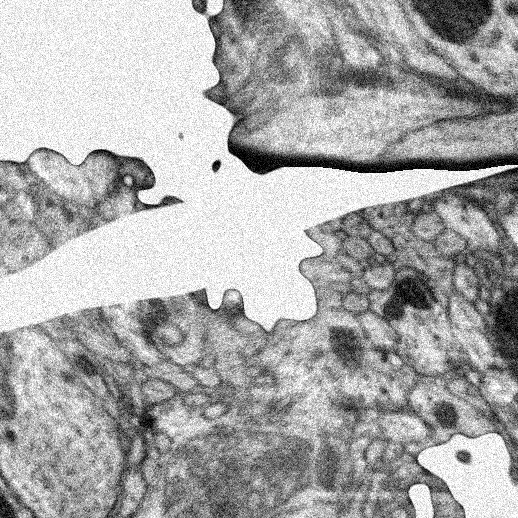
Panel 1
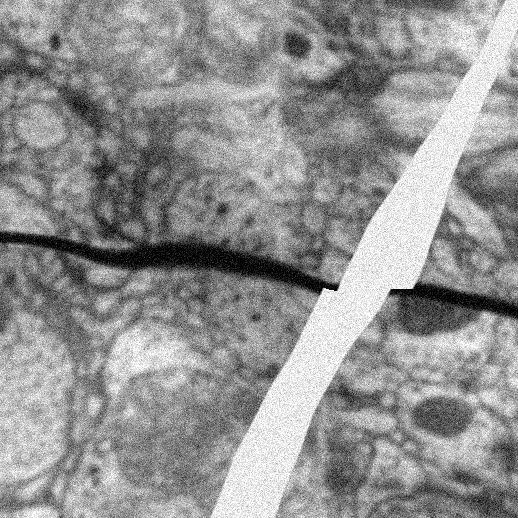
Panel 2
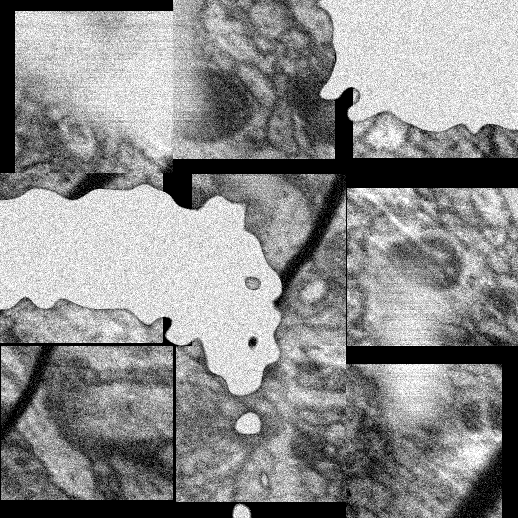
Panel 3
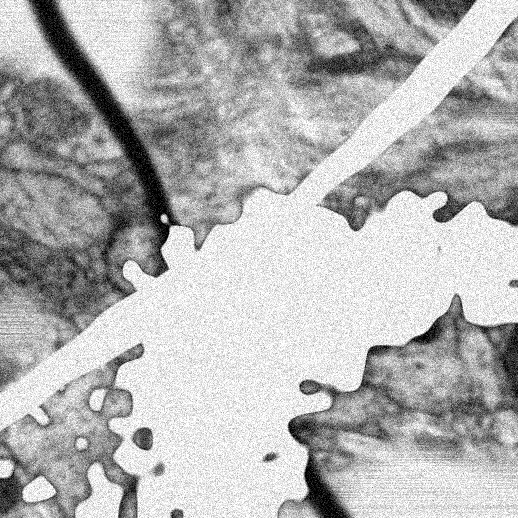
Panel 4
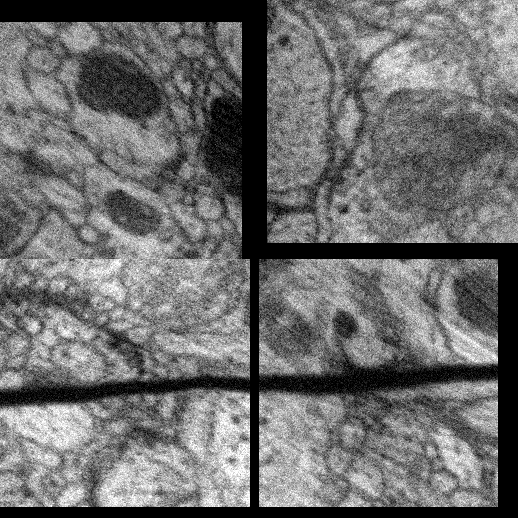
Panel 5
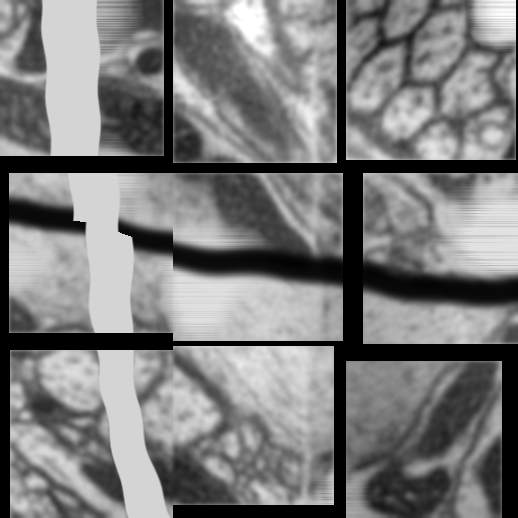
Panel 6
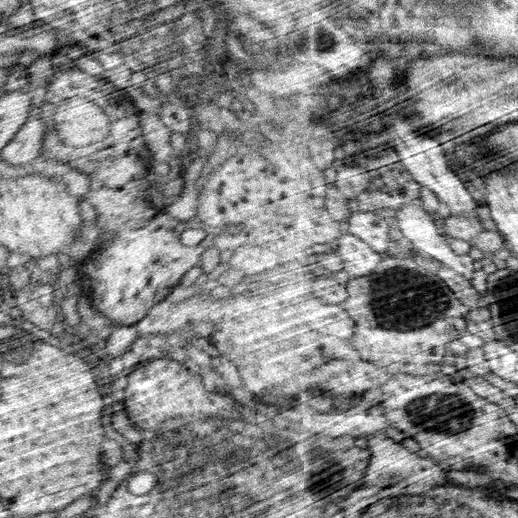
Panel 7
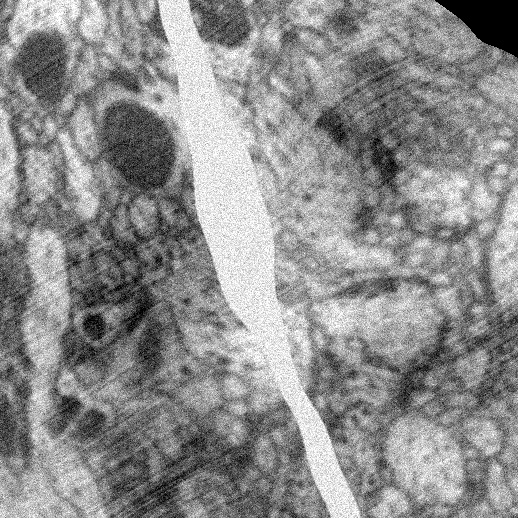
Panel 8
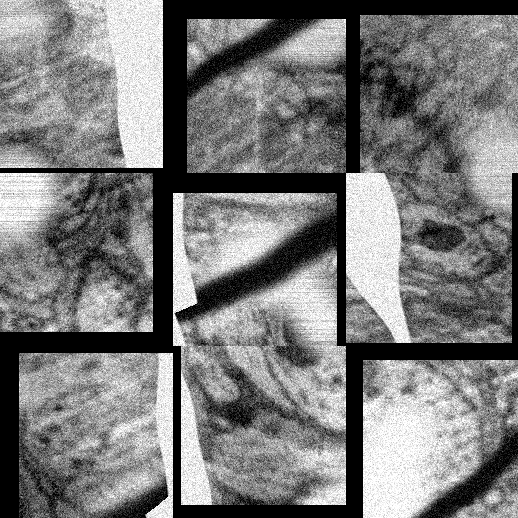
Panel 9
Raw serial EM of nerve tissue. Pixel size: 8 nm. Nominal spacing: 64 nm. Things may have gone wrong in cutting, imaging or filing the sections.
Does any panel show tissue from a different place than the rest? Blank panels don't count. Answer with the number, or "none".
6

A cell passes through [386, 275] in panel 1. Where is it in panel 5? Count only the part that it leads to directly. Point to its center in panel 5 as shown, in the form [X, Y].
[81, 37]

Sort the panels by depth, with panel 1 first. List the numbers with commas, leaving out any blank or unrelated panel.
1, 4, 9, 5, 2, 7, 3, 8

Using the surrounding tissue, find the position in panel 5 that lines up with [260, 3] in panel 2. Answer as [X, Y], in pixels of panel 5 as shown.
[319, 273]

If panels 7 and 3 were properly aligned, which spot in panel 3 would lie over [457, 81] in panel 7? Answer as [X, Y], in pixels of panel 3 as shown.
[105, 407]

